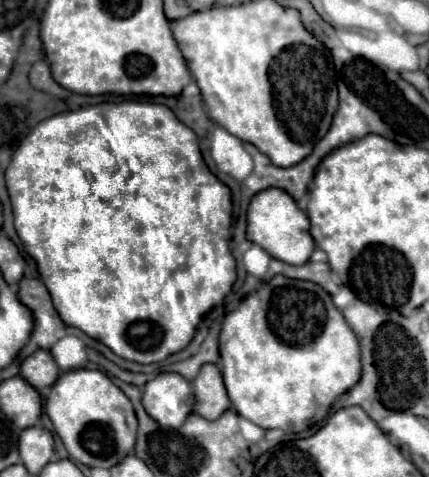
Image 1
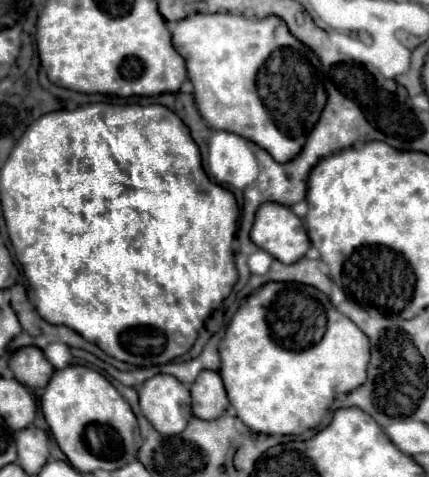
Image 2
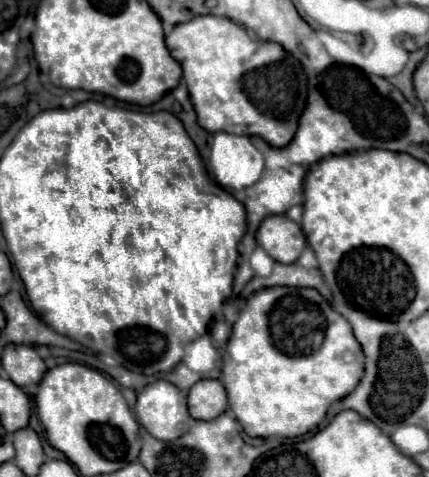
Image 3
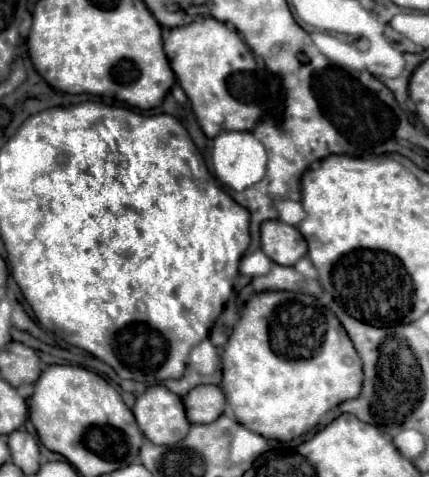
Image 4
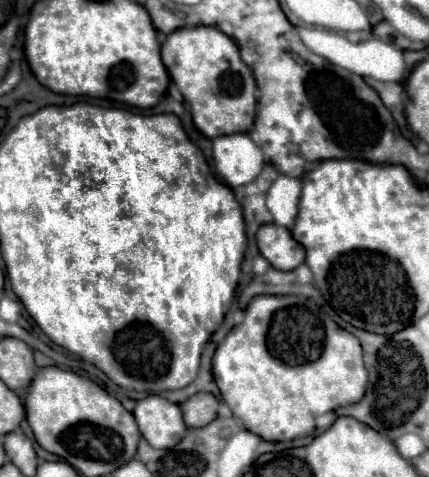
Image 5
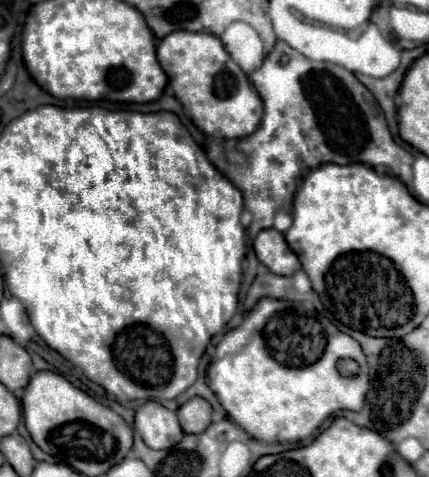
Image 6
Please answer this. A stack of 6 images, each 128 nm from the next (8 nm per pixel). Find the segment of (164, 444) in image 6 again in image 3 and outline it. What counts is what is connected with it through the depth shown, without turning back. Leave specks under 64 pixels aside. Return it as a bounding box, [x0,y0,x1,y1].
[134,380,188,440]

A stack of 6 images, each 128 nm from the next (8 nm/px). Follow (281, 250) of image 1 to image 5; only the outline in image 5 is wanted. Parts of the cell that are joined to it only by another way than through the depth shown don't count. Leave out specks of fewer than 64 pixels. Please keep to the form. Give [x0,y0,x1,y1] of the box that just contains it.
[256,224,306,270]

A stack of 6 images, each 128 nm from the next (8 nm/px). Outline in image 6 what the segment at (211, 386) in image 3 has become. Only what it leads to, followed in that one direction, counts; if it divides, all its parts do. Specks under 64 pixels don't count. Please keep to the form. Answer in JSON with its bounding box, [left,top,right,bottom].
[178,396,212,434]

